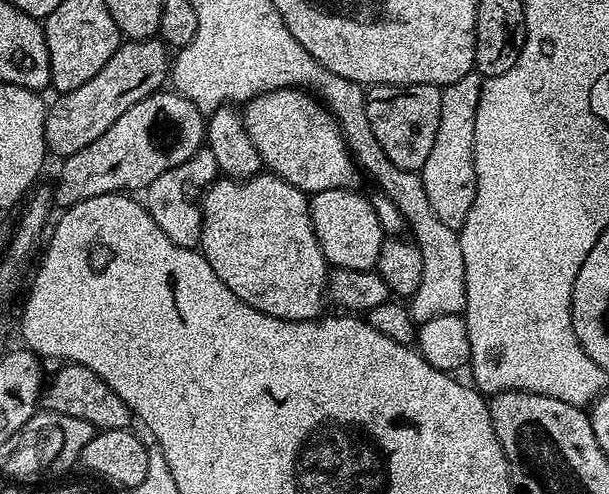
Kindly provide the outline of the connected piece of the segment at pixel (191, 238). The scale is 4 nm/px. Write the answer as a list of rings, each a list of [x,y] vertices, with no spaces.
[[[203,146],[183,166],[175,166],[167,170],[167,174],[159,174],[155,182],[151,182],[149,187],[144,189],[143,203],[145,208],[155,218],[155,226],[175,242],[175,246],[184,248],[197,248],[201,243],[201,214],[199,204],[196,199],[185,200],[185,196],[196,197],[198,193],[209,187],[214,180],[218,179],[219,173],[215,154],[211,154],[208,146]]]

